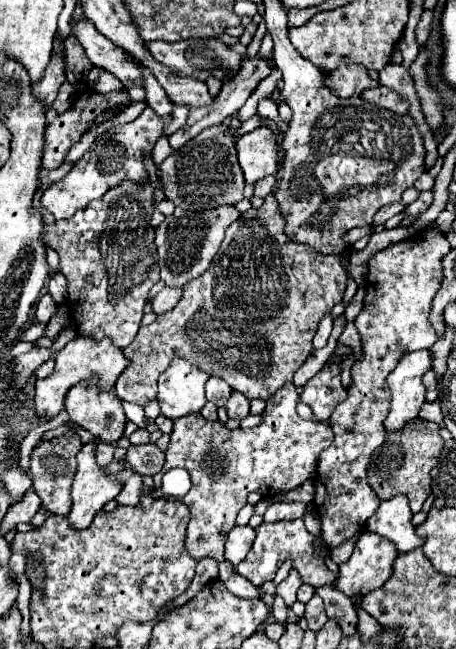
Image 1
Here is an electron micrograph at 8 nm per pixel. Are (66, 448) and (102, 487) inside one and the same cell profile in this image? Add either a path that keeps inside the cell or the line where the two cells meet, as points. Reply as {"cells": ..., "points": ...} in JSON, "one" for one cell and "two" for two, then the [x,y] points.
{"cells":"two","points":[[66,516],[66,513],[70,511],[72,506],[70,491],[78,464],[76,457],[84,445]]}

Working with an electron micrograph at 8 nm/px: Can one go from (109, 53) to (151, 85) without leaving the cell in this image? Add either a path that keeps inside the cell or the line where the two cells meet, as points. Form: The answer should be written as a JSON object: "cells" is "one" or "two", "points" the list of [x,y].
{"cells":"two","points":[[125,52],[126,57],[131,59],[133,64],[139,68],[144,87]]}

